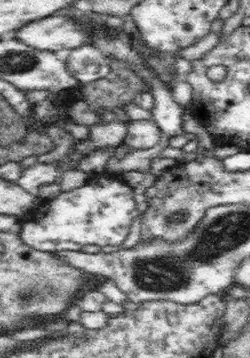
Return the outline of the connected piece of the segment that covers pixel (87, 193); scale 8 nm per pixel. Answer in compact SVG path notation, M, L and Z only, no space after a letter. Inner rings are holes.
M110 176L110 181L96 185L84 185L72 191L62 192L56 200L42 203L33 214L20 222L19 238L32 249L45 252L82 251L86 245L112 245L123 243L138 207L134 191L121 179Z

